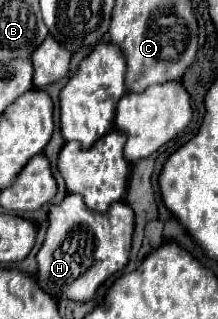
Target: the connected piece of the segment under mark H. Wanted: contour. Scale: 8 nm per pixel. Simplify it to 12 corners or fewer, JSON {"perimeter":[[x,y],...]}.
{"perimeter":[[79,194],[49,208],[39,286],[91,300],[127,264],[135,216],[91,212]]}

